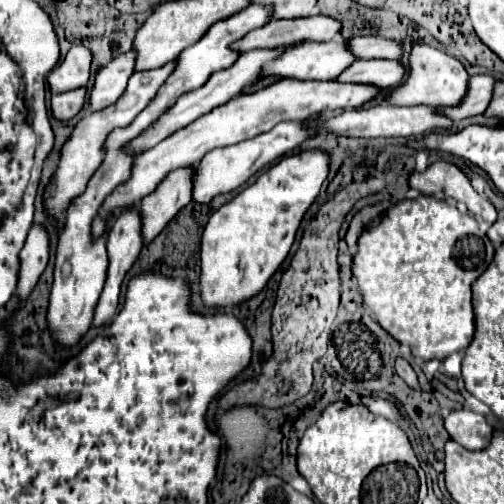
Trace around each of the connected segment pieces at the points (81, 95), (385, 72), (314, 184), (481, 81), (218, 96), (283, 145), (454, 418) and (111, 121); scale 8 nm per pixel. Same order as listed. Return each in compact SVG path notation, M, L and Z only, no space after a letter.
M78 88L78 90L70 90L64 94L52 96L50 100L52 116L56 120L72 120L82 110L84 98L86 98L86 88Z
M358 60L338 82L366 82L380 88L394 88L402 82L406 66L398 60Z
M302 150L284 156L236 198L216 210L202 234L200 298L208 308L238 306L268 284L272 274L288 256L300 222L330 172L330 154L324 150Z
M488 74L472 76L470 78L470 90L466 94L466 102L462 102L462 106L442 108L442 110L446 114L450 114L450 118L456 118L456 120L464 120L464 118L470 118L470 116L484 114L484 110L490 104L496 82L498 80L494 76L488 76Z
M280 46L280 48L276 48L276 50L264 50L264 48L260 48L260 50L244 52L242 58L238 58L238 62L234 62L230 68L214 72L214 74L210 76L210 80L208 80L202 88L196 88L196 90L190 90L190 92L182 94L182 98L178 98L176 104L170 106L170 108L158 118L158 122L154 122L150 128L146 128L146 132L142 132L138 138L134 138L134 140L126 146L126 150L130 150L130 154L142 154L142 152L154 148L154 146L156 146L158 142L162 142L164 138L168 138L168 136L172 136L174 132L178 132L178 130L186 128L188 124L192 124L196 118L208 114L208 112L214 110L216 106L226 104L230 98L234 98L236 94L240 94L240 90L242 90L244 86L248 86L250 82L256 82L256 78L258 78L258 74L262 72L262 68L264 68L268 62L280 58L288 48L294 48L294 46Z
M320 114L310 120L304 120L304 122L280 122L278 126L274 126L274 130L258 134L256 138L250 138L246 142L210 150L198 164L192 166L192 200L198 204L208 204L208 202L212 202L214 196L228 194L228 192L240 188L260 168L264 168L266 164L292 152L304 140L314 138L318 132L320 132Z
M466 408L452 410L444 418L444 428L454 442L466 446L468 450L482 450L482 446L490 442L490 434L494 432L482 414Z
M170 62L170 66L162 66L158 70L146 70L142 74L132 74L128 88L124 90L124 94L118 98L118 102L114 106L108 106L106 110L100 110L98 114L86 114L74 128L74 132L70 134L70 138L66 140L66 144L60 150L60 164L58 170L54 172L50 184L44 188L42 194L42 202L44 202L44 210L48 216L52 216L56 220L58 230L64 228L66 222L66 210L72 204L74 198L78 198L84 190L88 180L92 178L92 174L98 170L98 166L104 160L104 142L108 138L108 134L114 128L126 128L142 110L144 106L154 98L154 94L158 92L158 88L166 82L166 78L170 76L170 72L174 70L174 62Z

